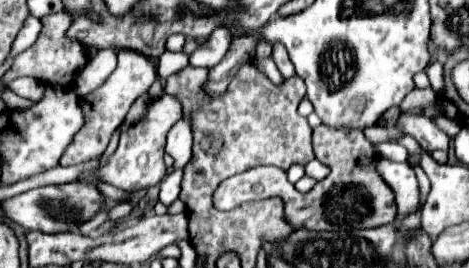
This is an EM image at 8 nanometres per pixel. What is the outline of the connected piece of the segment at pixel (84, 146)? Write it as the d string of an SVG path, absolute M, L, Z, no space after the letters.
M119 50L119 62L117 62L117 68L113 70L113 74L95 92L83 96L79 102L85 112L85 126L83 126L83 130L79 130L73 144L61 156L61 166L73 166L73 164L81 164L81 162L99 158L105 152L111 134L125 120L125 114L129 112L131 104L149 90L149 86L155 82L155 78L157 78L157 70L149 58L143 58L143 54L135 54L133 50Z

